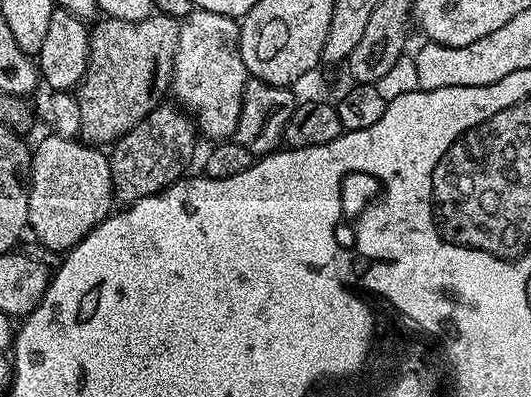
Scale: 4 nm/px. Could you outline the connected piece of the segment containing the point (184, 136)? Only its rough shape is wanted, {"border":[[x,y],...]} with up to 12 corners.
{"border":[[157,104],[111,149],[112,194],[130,206],[185,175],[198,129]]}

